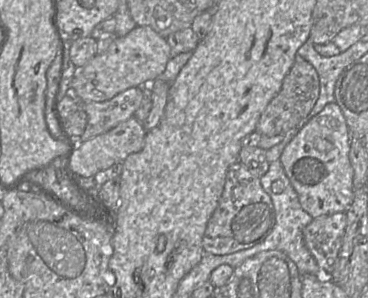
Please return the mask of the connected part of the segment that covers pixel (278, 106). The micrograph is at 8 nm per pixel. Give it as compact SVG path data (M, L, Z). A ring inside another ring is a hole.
M297 54L294 65L284 78L280 92L266 107L256 130L263 136L285 135L310 114L319 96L320 79L316 69L310 62Z

